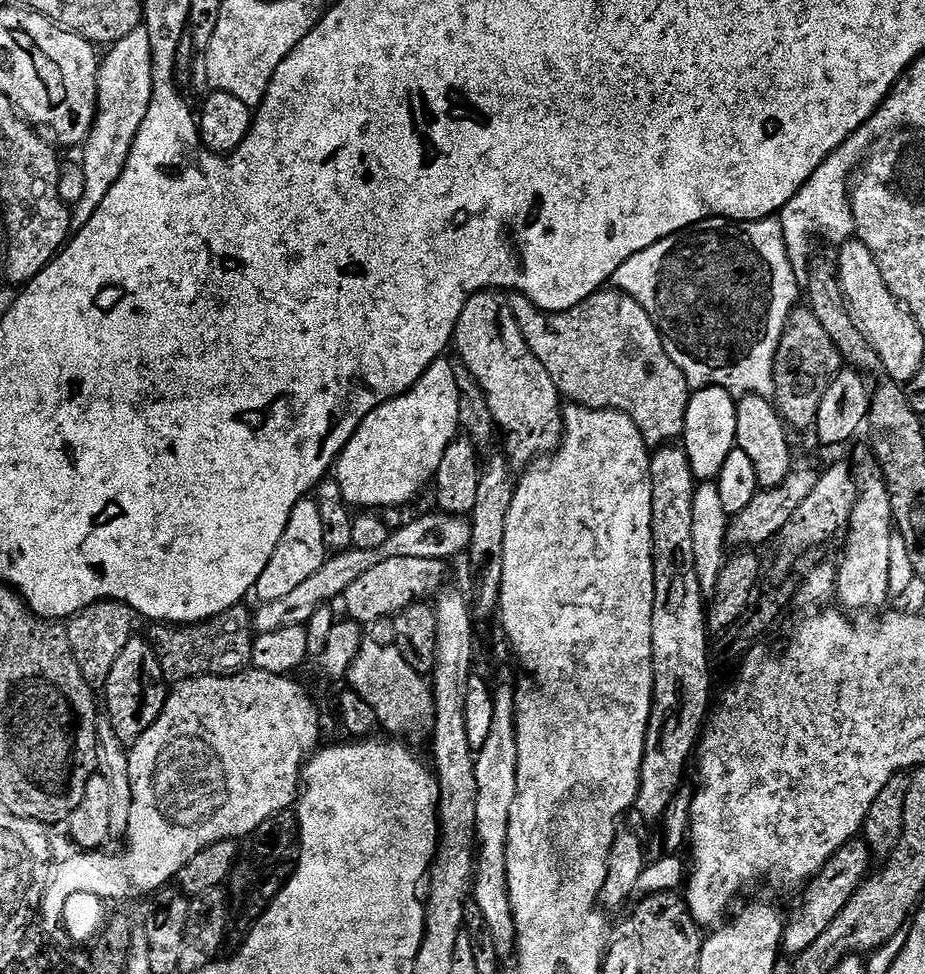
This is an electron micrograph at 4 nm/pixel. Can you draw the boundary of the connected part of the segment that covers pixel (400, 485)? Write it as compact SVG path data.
M441 358L428 367L426 374L418 378L410 391L374 409L360 423L334 465L334 478L338 486L342 486L344 501L350 506L356 507L357 504L360 510L384 510L380 508L396 508L399 504L414 499L424 487L428 488L433 483L446 448L460 432L459 393L453 361Z

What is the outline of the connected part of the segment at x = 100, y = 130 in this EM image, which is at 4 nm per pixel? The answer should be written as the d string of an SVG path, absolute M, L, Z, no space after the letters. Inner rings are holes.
M142 26L126 34L126 38L111 45L105 52L108 53L105 56L103 53L99 61L96 78L96 119L88 131L88 139L82 145L86 191L82 194L82 202L71 209L72 226L76 230L86 226L86 222L94 218L94 210L102 206L102 198L106 198L114 182L118 182L130 158L130 150L142 126L142 118L146 118L146 110L152 97L150 34L146 34Z

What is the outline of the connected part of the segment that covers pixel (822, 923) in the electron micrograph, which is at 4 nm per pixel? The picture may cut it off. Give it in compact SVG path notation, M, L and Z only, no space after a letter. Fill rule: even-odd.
M862 838L850 840L843 845L832 856L830 862L811 880L807 881L804 892L804 908L800 908L791 917L787 917L784 925L783 951L790 954L789 957L799 956L802 950L806 950L830 926L834 918L845 908L846 904L853 897L853 894L861 887L867 879L872 859L871 848Z

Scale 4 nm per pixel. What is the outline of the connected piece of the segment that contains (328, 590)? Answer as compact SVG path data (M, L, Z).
M432 510L429 516L420 516L401 528L393 527L389 531L385 544L378 550L358 550L351 547L346 552L337 552L325 559L324 565L306 582L301 582L290 594L274 602L263 602L254 612L254 628L257 633L270 630L286 630L286 626L305 626L317 609L335 598L343 597L344 591L362 574L368 573L373 566L378 566L386 558L430 558L451 562L455 556L463 557L470 546L472 522L467 515L455 516L439 510Z

